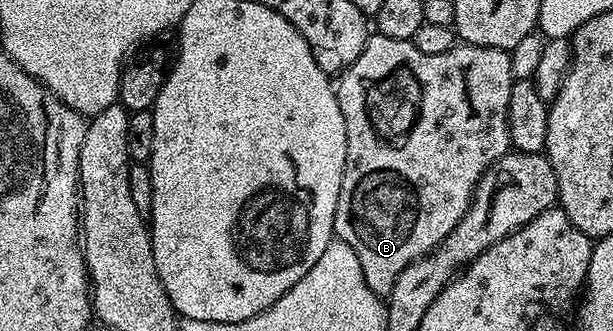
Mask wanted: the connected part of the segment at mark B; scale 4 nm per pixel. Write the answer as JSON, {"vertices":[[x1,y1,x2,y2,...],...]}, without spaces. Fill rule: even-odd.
{"vertices":[[379,32,369,37,362,56,354,60,350,69,339,75,334,89,336,99,342,108,342,120,346,120,346,168,342,176,342,188,338,192,338,204,334,212,332,229,339,241,350,244,354,253,362,264,362,272,366,276,369,288,381,296,386,296,394,288,394,280,414,260,424,257,433,250,439,242,462,220,472,203,472,193,476,191,476,184,492,165,502,155,509,153,508,141,508,105,514,75,512,72,512,55,507,50,490,48,489,46,470,46,457,44,450,48,450,52,441,52,439,56,430,56,426,52,418,52,410,40,394,40,390,36]]}

